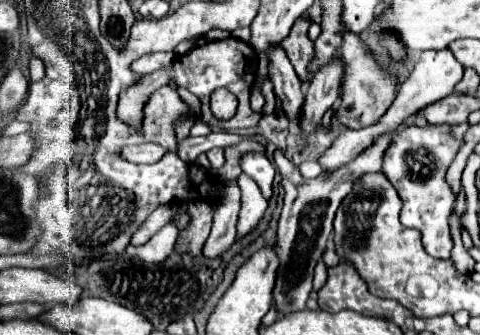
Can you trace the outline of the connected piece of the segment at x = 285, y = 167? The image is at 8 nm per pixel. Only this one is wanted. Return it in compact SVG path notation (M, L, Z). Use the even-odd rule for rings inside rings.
M391 134L381 136L371 148L367 148L363 154L359 154L351 164L339 168L331 176L317 176L315 180L307 180L301 176L299 168L283 156L279 148L273 152L275 166L281 174L281 186L285 190L283 196L283 210L279 218L279 230L277 230L277 254L281 260L281 266L277 270L277 282L273 290L273 302L281 314L299 312L305 310L305 302L311 292L313 282L313 268L317 260L323 256L327 248L329 234L333 230L333 218L341 204L341 200L351 192L353 182L365 174L365 172L379 172L381 170L381 156L387 150L391 142Z

